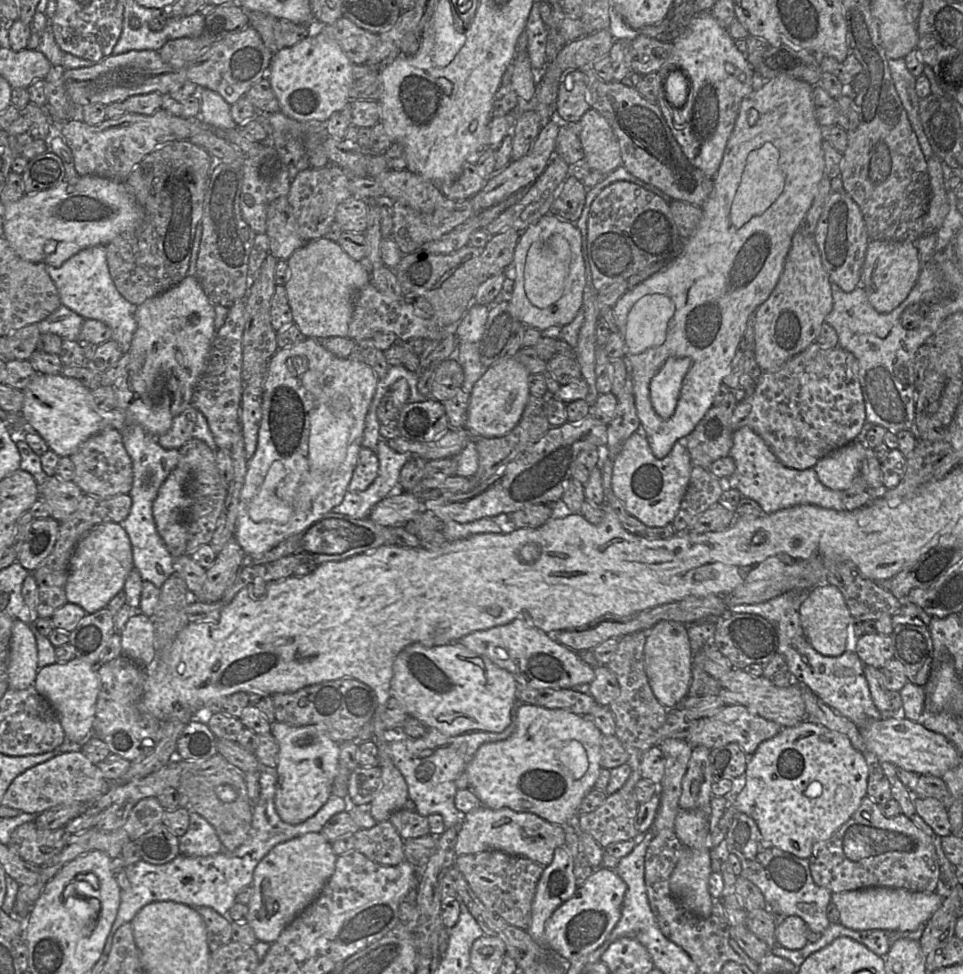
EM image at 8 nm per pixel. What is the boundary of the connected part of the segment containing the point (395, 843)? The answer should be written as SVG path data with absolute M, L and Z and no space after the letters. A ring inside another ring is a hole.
M390 820L370 829L359 829L354 835L355 847L370 861L382 866L396 866L405 860L404 843Z

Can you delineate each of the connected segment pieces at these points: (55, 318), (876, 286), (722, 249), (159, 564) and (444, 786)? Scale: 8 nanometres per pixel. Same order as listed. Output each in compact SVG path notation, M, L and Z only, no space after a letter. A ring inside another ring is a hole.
M61 304L48 317L34 324L40 333L53 333L63 340L79 341L83 321L80 315Z
M870 240L861 269L861 284L873 308L886 314L897 308L915 286L922 265L914 242Z
M781 75L768 79L760 89L753 90L742 99L721 165L713 178L713 189L701 206L702 219L692 236L686 239L682 253L668 266L628 289L612 307L618 332L623 339L624 360L630 363L632 369L636 413L651 451L658 459L667 456L678 440L685 439L713 406L714 398L739 348L747 321L777 285L792 245L792 238L799 230L815 199L818 185L825 176L822 149L825 129L816 120L812 90L813 86L803 80ZM751 108L755 108L759 113L755 125L748 123L748 111ZM771 142L779 149L779 168L785 179L783 191L763 214L751 218L741 228L736 228L731 222L731 206L747 157L753 150ZM656 293L667 295L675 305L674 314L668 323L666 339L660 346L634 354L629 351L625 342L628 313L640 298Z
M126 424L121 433L125 449L132 460L133 483L129 492L132 500L130 512L119 524L129 537L133 564L142 580L149 581L160 589L176 570L174 569L174 558L157 532L152 505L160 486L171 471L177 467L180 452L179 449L164 449L159 445L156 437L137 424Z
M516 701L511 711L511 723L502 732L469 732L455 737L443 735L434 728L429 728L424 736L418 739L407 737L404 731L388 730L390 733L390 756L396 768L404 777L408 787L408 797L416 805L416 812L428 817L439 814L443 818L445 828L462 825L462 814L454 803L457 788L455 780L472 760L478 748L489 742L496 742L508 738L516 728L516 709L521 704Z

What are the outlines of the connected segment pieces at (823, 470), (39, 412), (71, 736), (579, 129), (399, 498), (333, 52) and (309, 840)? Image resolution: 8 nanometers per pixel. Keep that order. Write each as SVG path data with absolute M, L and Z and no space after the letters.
M854 440L828 453L813 467L819 481L832 490L847 490L860 474L865 450L864 444Z
M37 373L21 391L24 395L21 414L27 427L38 433L59 457L70 457L89 437L109 426L97 409L92 391L75 378L61 373Z
M79 658L64 664L50 664L38 670L33 686L56 710L67 741L83 745L93 733L98 695L96 666Z
M589 108L577 123L567 123L572 126L579 137L585 158L591 170L597 170L608 175L622 165L620 146L608 121L595 109Z
M396 490L376 504L368 518L382 526L397 527L404 526L424 512L423 501L408 491Z
M313 30L312 33L310 33L306 38L303 40L299 41L295 45L291 47L284 47L282 49L277 50L272 56L268 72L267 72L267 78L270 81L272 90L274 91L278 102L280 104L281 112L285 114L286 116L293 118L297 121L311 121L311 120L316 120L316 121L327 121L333 113L335 112L341 112L342 109L345 107L345 105L350 101L350 100L357 100L357 99L351 99L349 96L349 91L352 86L352 68L353 68L353 63L350 61L350 59L346 56L340 45L330 37L328 37L325 33L322 33L319 30Z
M320 832L306 833L273 847L257 864L247 922L258 941L272 944L294 919L320 895L335 870L337 856Z

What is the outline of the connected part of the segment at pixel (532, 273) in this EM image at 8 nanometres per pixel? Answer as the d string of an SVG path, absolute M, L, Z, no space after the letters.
M548 213L521 232L512 264L505 270L514 281L509 303L525 324L544 331L571 323L583 306L586 285L581 232L575 225Z

